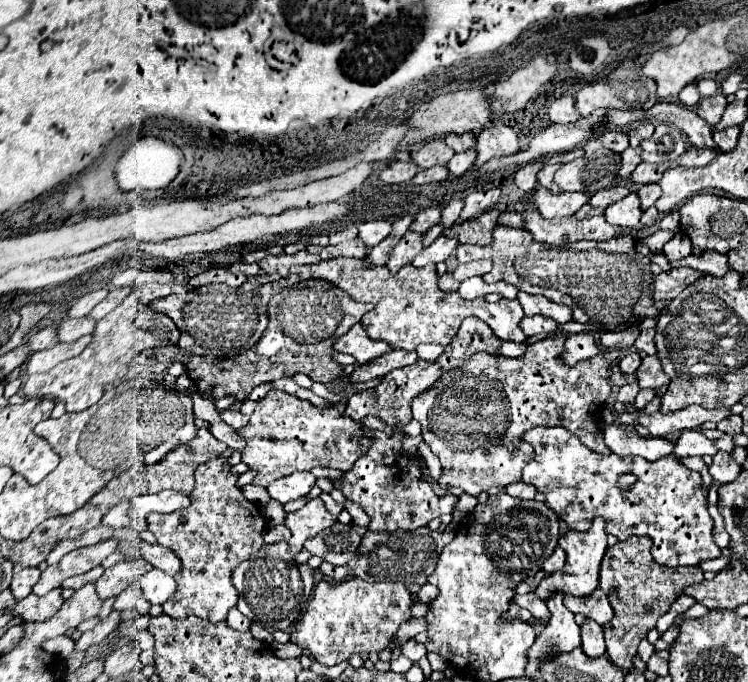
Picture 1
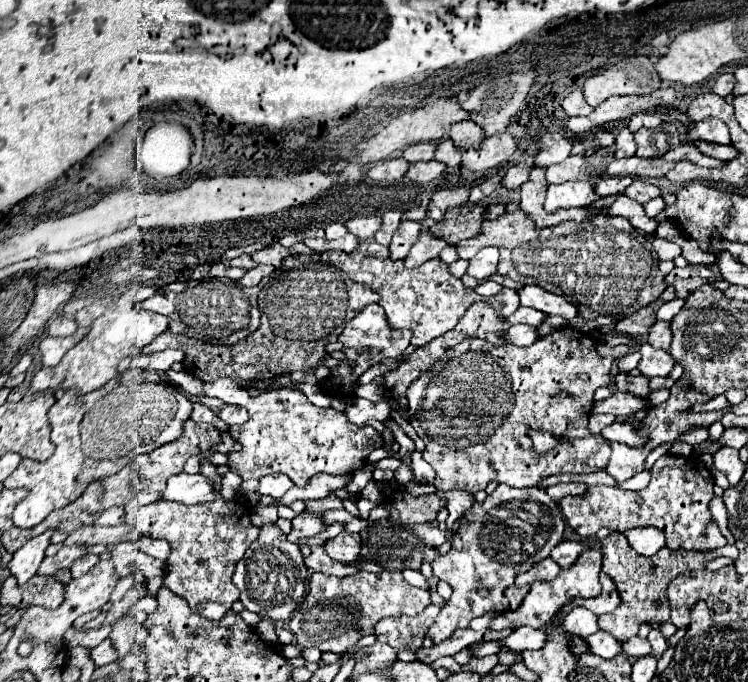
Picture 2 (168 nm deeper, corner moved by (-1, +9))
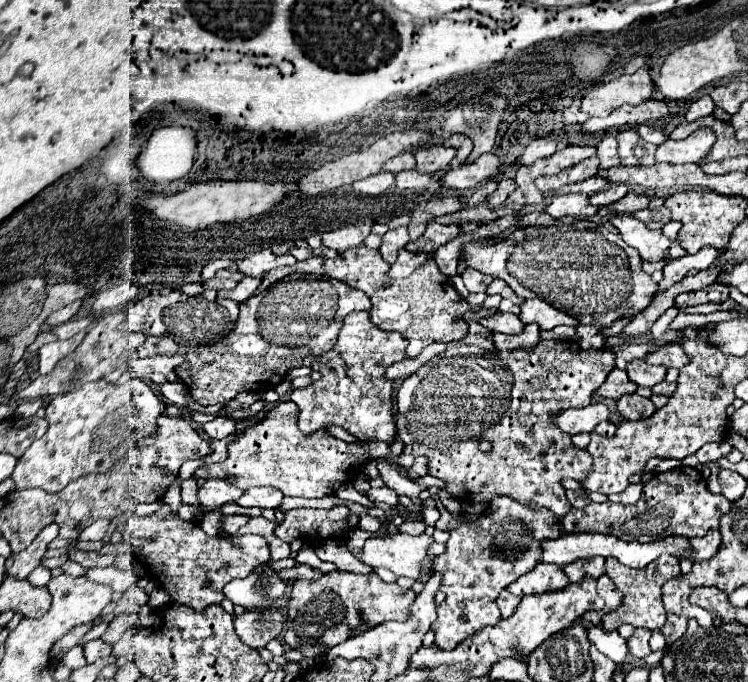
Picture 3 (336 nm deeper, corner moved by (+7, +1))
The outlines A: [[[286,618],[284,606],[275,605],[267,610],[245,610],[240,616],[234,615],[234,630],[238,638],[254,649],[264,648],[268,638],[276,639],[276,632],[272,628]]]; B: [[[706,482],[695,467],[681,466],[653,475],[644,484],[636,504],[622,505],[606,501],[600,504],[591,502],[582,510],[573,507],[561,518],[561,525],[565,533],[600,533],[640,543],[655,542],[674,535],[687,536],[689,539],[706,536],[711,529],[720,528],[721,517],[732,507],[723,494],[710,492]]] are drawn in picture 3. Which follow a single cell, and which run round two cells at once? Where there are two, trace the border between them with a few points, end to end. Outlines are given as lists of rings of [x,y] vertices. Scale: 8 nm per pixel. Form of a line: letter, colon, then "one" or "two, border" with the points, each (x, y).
A: one
B: one

